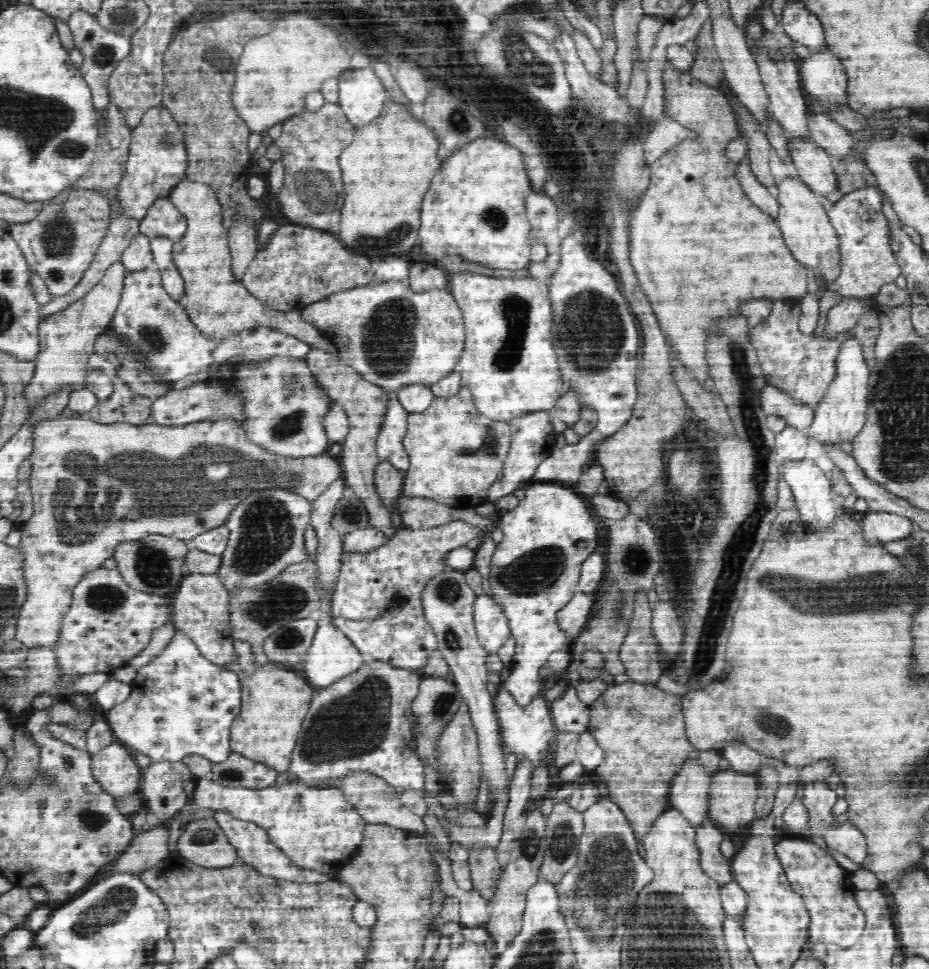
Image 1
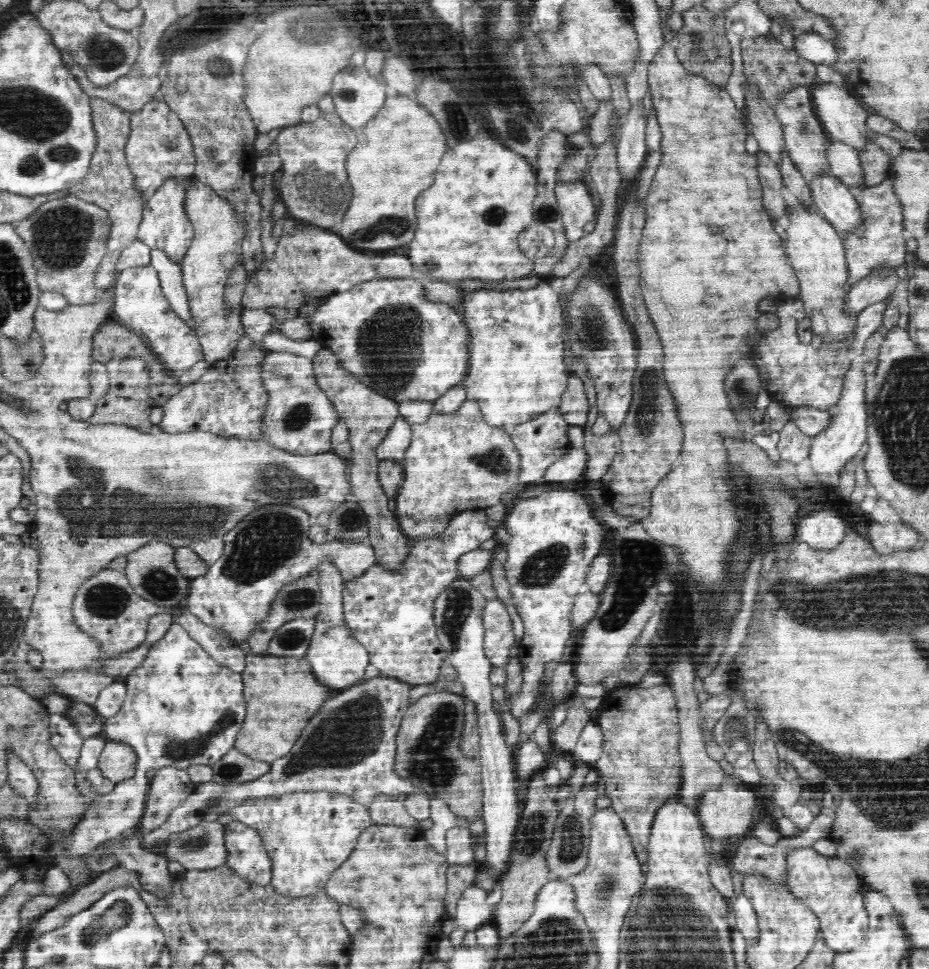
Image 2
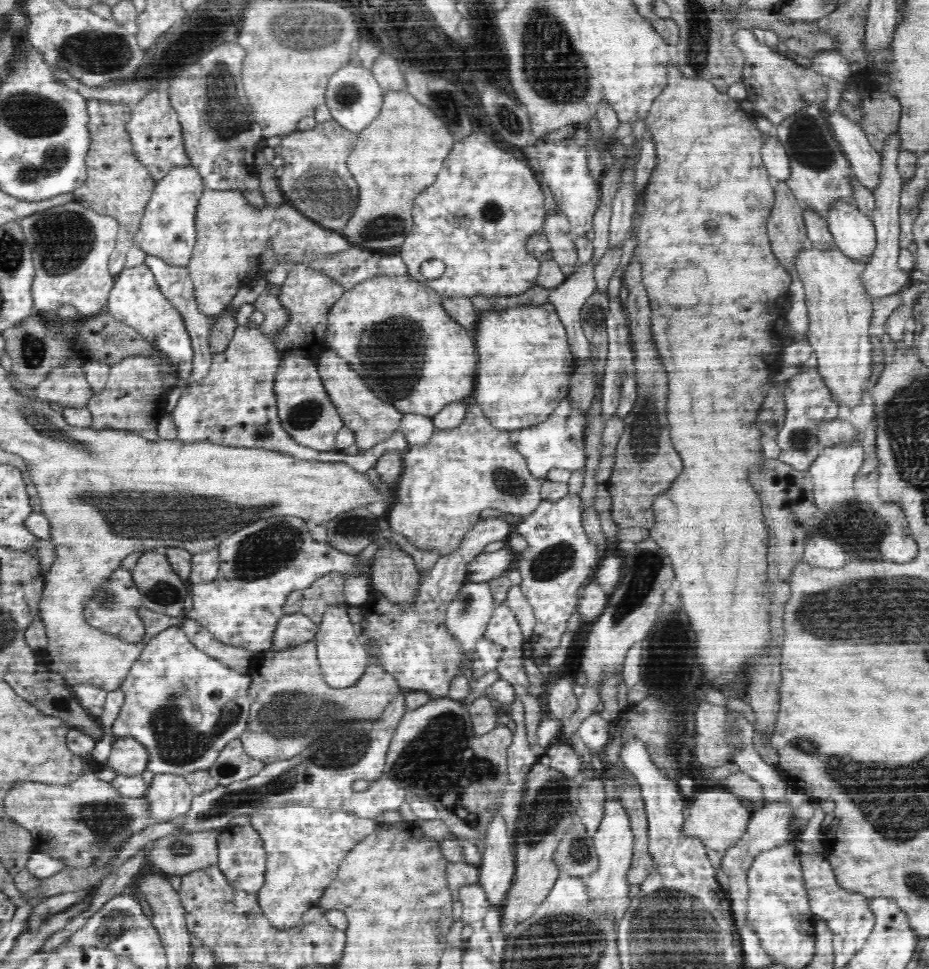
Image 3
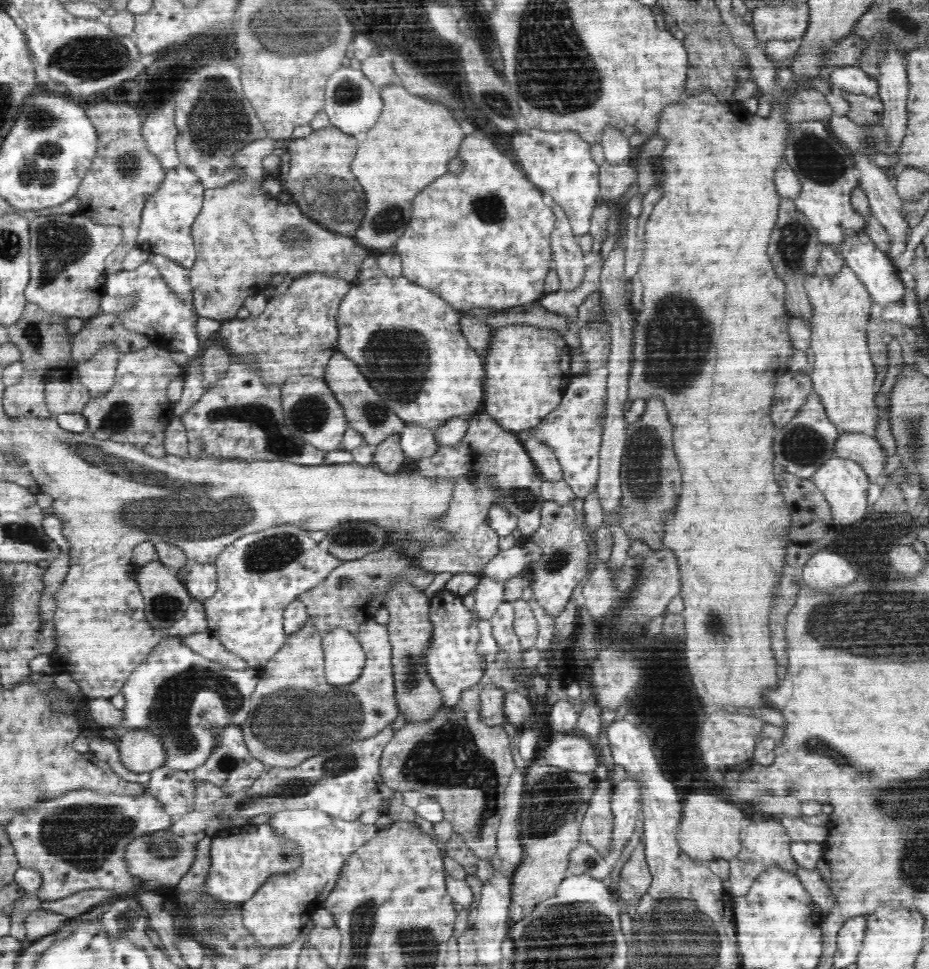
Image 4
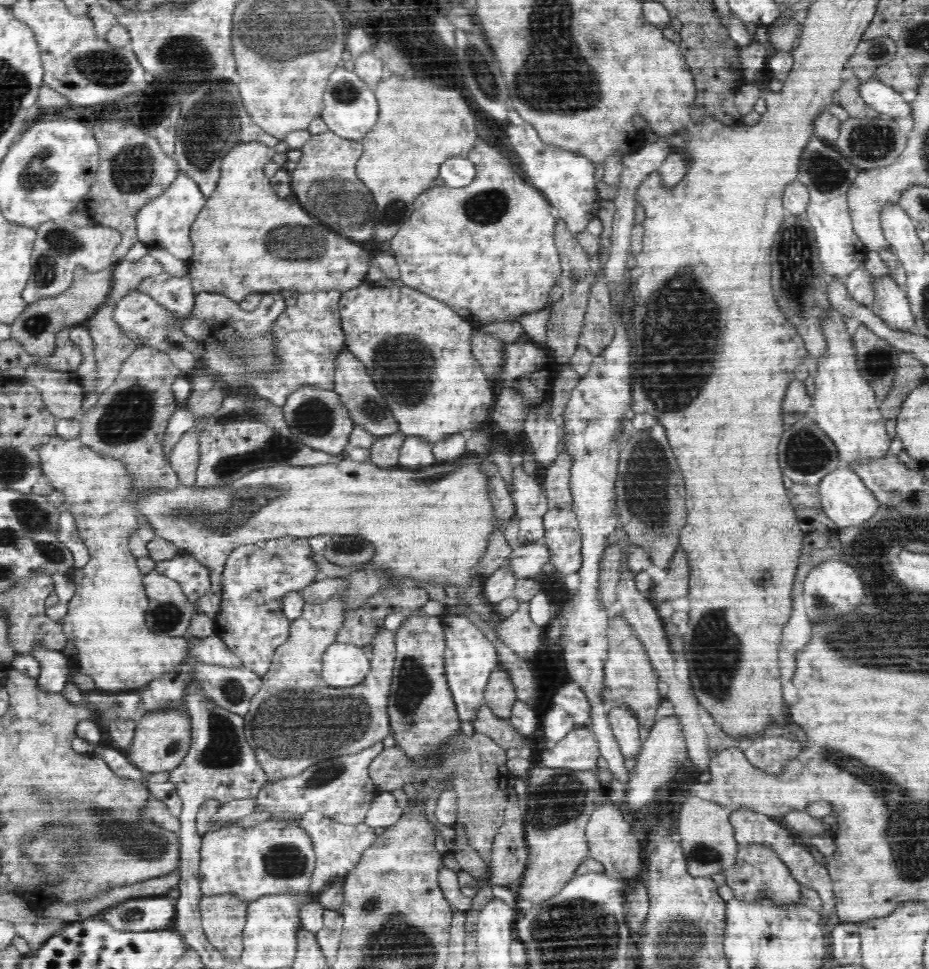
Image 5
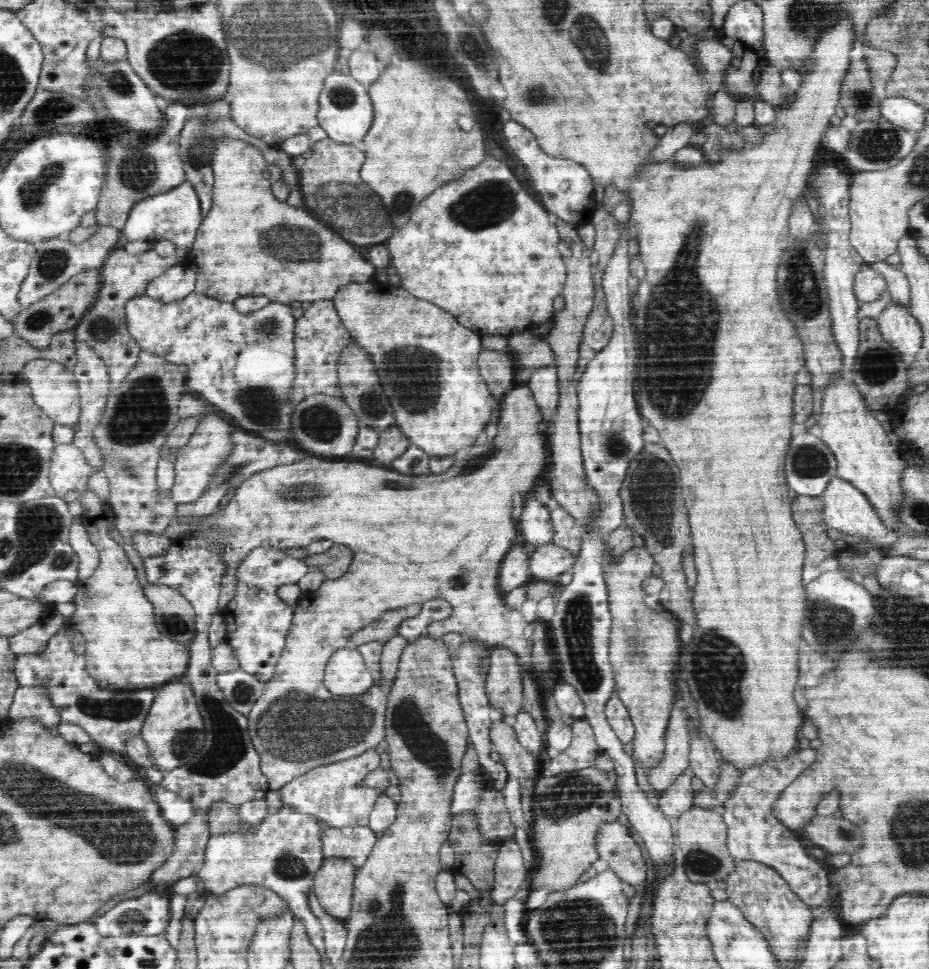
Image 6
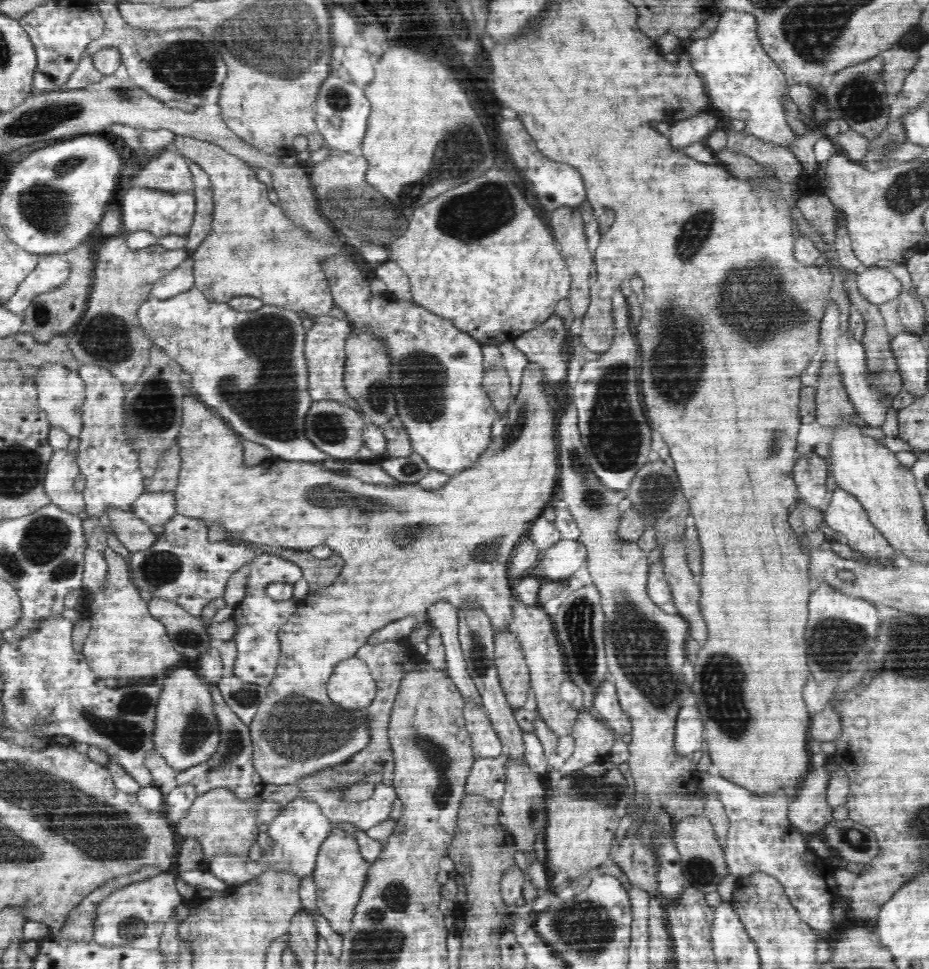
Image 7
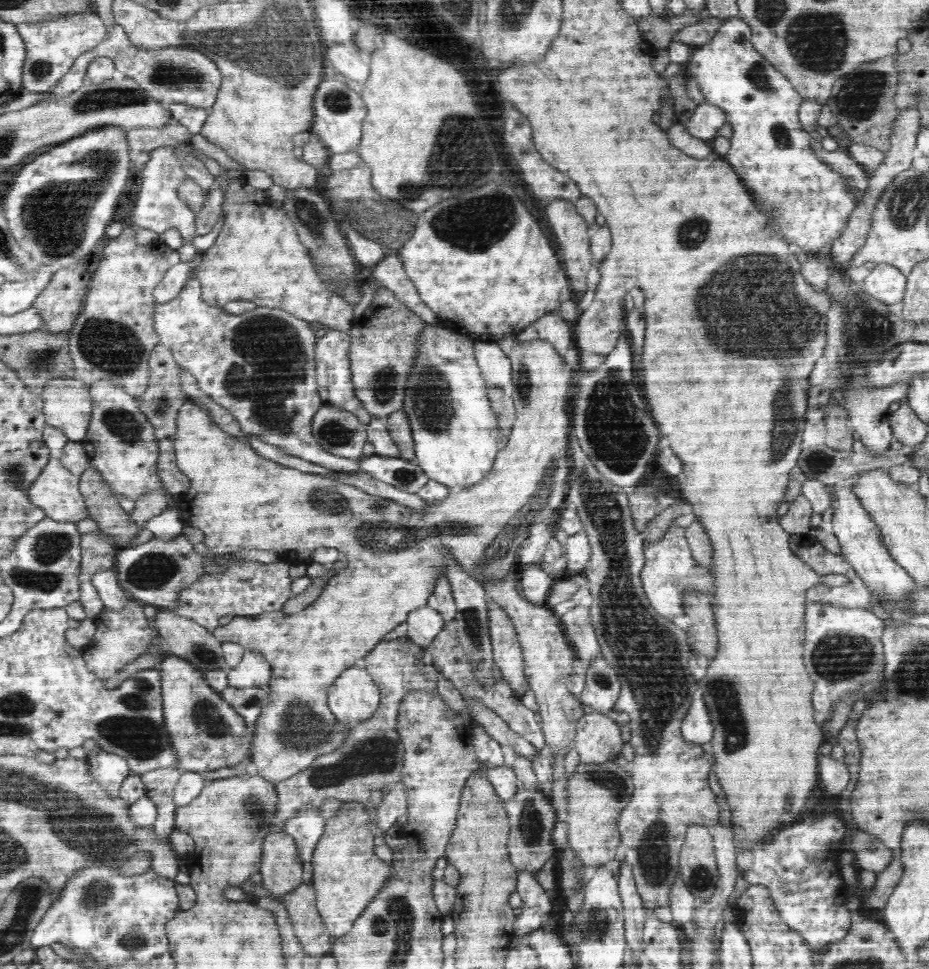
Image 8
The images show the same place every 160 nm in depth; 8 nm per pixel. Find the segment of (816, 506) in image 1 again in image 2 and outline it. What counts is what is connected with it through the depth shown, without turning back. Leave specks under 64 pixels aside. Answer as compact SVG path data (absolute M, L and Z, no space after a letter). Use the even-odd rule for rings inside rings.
M822 509L804 516L797 523L797 530L798 541L805 542L817 550L832 550L844 537L846 526L839 514Z

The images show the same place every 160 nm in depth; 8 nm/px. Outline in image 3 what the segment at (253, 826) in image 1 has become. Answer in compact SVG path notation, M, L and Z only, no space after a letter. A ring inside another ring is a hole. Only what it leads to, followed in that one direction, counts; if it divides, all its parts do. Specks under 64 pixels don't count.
M229 825L223 829L218 836L218 854L217 865L228 878L230 886L237 887L238 890L256 893L264 884L267 854L260 834L252 825Z

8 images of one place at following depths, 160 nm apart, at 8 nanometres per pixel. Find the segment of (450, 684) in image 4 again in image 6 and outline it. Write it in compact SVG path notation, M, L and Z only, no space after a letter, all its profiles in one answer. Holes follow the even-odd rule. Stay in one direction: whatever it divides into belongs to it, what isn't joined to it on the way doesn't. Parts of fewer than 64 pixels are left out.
M462 635L462 644L458 646L458 650L455 651L455 654L451 655L451 660L459 692L459 702L461 703L463 716L467 723L470 742L474 744L474 750L476 750L478 754L478 759L480 759L480 767L484 767L484 769L490 773L490 776L493 778L494 788L496 790L502 790L509 775L503 765L491 760L491 754L494 750L490 737L490 730L494 711L485 694L486 676L481 674L481 660L484 657L485 648L479 646L479 644L475 644L470 637Z

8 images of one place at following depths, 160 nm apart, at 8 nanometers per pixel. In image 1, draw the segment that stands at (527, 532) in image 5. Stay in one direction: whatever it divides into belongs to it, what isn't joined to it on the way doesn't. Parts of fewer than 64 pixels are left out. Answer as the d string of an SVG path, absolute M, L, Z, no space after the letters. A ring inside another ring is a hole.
M462 386L458 394L438 398L422 412L408 414L407 430L402 444L409 456L409 467L403 477L402 496L430 499L454 509L476 508L488 502L486 490L502 478L506 456L510 452L509 423L486 418L477 411L469 388Z

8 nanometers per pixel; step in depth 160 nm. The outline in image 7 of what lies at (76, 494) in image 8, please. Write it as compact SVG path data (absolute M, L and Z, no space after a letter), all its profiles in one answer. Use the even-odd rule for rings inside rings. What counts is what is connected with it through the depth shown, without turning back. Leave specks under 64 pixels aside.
M66 449L53 451L43 484L45 493L50 496L50 503L58 506L62 511L72 513L72 515L78 515L85 511L84 494L74 488L74 494L78 494L78 498L82 498L82 506L78 506L78 510L66 510L66 506L62 506L62 496L60 496L62 492L60 490L72 490L74 478L78 474L80 474L80 467L77 464L76 456L70 454Z

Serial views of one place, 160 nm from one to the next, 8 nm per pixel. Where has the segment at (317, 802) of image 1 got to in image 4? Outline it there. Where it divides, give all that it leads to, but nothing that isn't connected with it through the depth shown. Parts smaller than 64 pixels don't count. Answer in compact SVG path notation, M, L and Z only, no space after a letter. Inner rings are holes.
M318 809L280 810L272 816L267 824L275 828L275 835L280 839L297 844L303 862L294 872L272 874L240 908L244 925L261 943L261 948L268 951L290 944L299 937L311 914L322 909L323 899L334 890L346 860L379 832L375 824L366 824L359 819L345 821Z

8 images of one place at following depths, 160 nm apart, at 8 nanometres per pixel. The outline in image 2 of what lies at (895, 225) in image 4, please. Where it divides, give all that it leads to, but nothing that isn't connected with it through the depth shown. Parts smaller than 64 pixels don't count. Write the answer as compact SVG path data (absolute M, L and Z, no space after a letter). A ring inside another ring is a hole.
M819 80L812 86L811 97L816 116L820 119L828 136L855 148L858 153L862 152L869 141L866 139L866 132L870 131L866 126L866 118L869 115L860 106L856 96L844 86L827 84L827 82Z

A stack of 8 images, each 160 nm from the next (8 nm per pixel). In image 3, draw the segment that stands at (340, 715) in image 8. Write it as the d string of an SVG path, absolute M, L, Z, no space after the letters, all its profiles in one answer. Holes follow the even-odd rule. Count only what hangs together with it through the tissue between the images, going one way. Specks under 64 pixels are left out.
M351 602L331 603L323 614L314 638L317 659L324 672L324 680L332 688L346 688L356 684L369 665L367 645L362 643L359 637L361 629L350 621L346 612L350 604Z

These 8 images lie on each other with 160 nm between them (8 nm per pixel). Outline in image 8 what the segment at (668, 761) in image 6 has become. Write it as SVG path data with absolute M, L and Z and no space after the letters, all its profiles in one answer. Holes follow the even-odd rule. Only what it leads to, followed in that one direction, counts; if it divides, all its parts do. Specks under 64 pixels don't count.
M694 700L681 725L682 737L690 743L708 746L713 740L714 726L704 700Z

